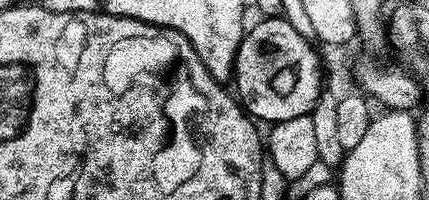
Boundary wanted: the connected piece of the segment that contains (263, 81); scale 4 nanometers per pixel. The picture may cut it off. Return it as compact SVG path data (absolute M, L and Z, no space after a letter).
M282 16L262 18L258 22L251 32L249 29L243 35L234 59L232 84L238 87L237 99L255 121L267 120L267 125L270 126L288 122L292 118L311 115L323 90L324 81L324 64L320 58L318 61L318 52L313 48L315 45L301 37Z

